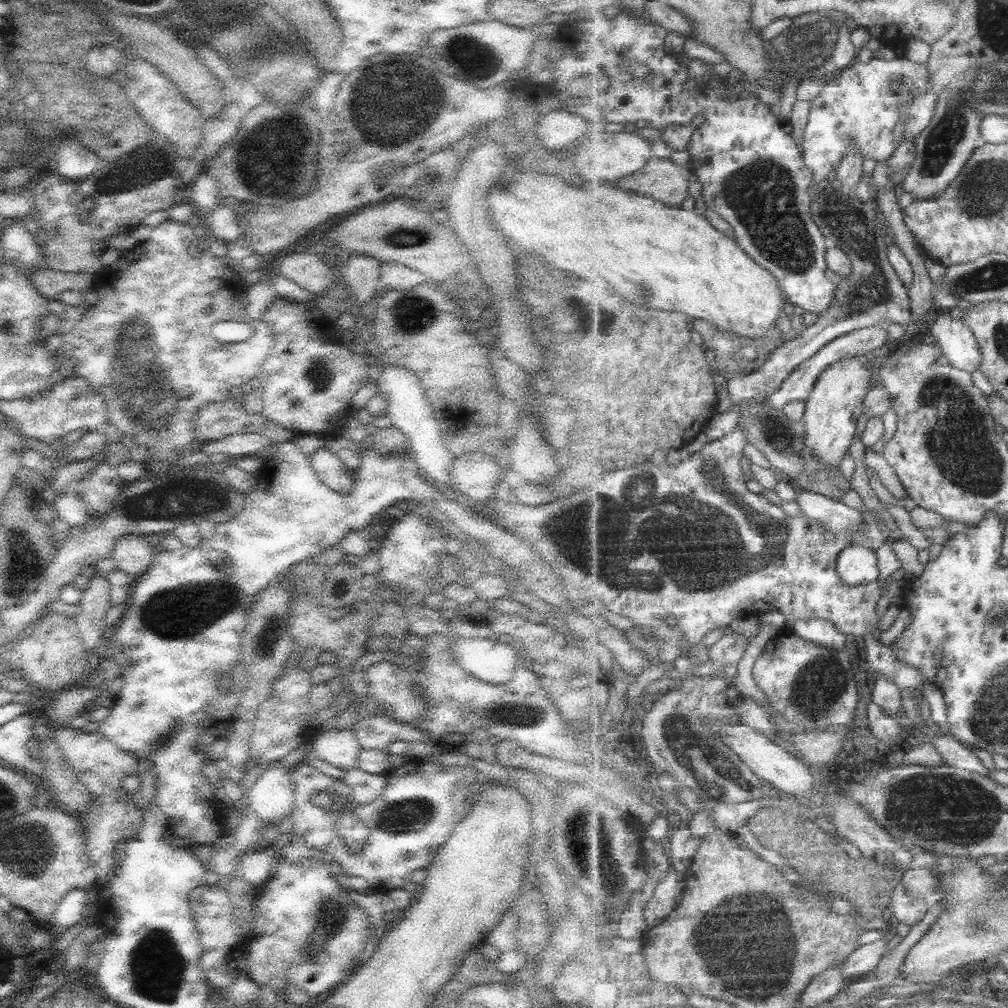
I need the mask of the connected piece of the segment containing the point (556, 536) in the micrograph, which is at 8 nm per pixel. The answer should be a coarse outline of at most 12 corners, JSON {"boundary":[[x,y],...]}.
{"boundary":[[679,465],[479,510],[568,592],[687,647],[780,610],[876,638],[852,536],[748,488]]}

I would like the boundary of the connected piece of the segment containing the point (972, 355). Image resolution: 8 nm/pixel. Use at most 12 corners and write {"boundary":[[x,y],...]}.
{"boundary":[[940,314],[929,335],[952,366],[982,369],[983,348],[963,318]]}

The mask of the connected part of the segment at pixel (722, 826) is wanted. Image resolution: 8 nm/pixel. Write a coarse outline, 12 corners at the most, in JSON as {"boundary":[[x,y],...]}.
{"boundary":[[762,800],[714,808],[717,831],[748,826],[764,808]]}

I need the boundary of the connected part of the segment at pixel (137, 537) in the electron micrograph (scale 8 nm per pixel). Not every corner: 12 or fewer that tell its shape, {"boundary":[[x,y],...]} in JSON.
{"boundary":[[146,534],[116,540],[112,558],[126,574],[141,577],[154,562]]}

